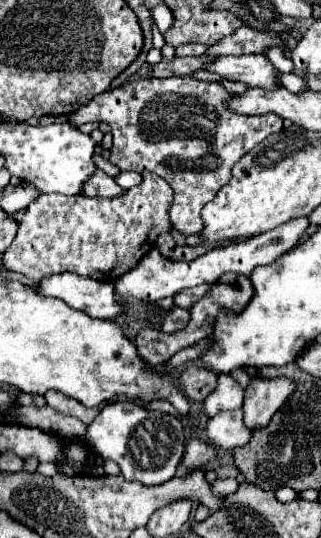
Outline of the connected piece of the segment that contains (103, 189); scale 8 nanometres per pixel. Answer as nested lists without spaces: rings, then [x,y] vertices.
[[[96,170],[92,178],[88,178],[88,182],[84,182],[86,186],[82,188],[84,196],[104,196],[104,198],[114,198],[120,196],[124,190],[102,170]]]

